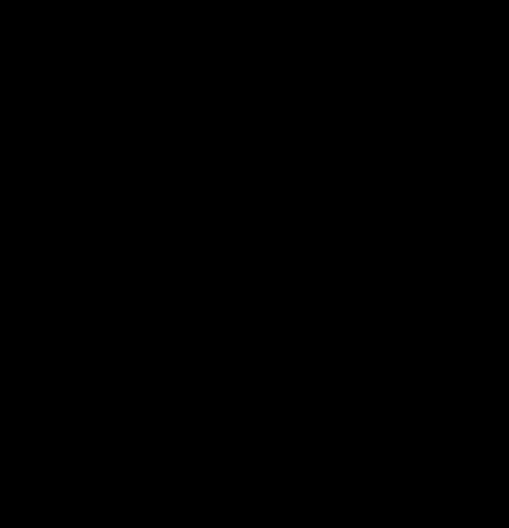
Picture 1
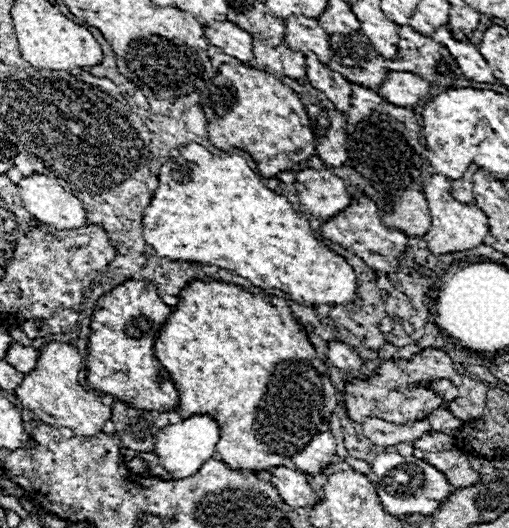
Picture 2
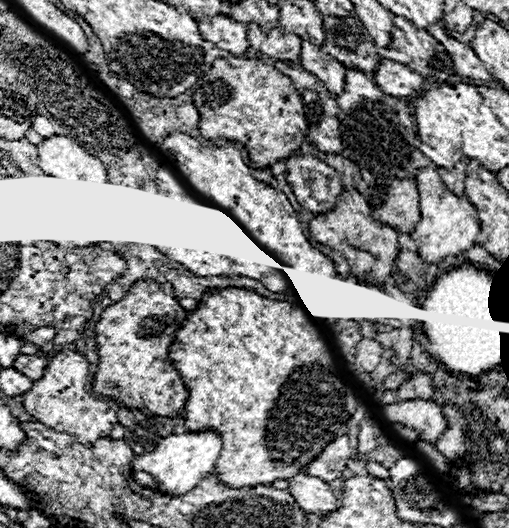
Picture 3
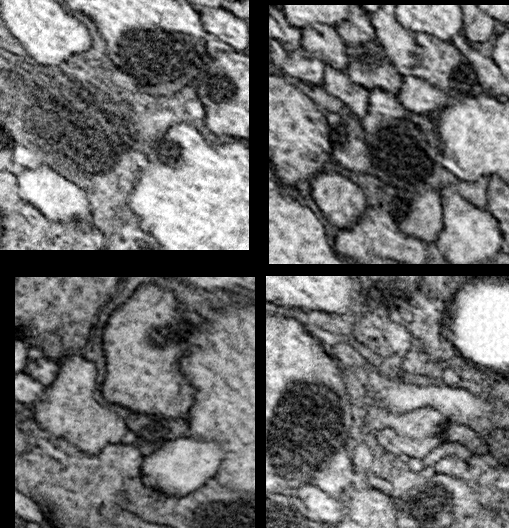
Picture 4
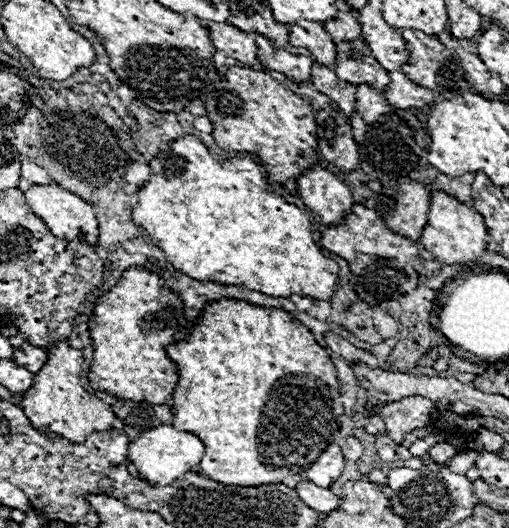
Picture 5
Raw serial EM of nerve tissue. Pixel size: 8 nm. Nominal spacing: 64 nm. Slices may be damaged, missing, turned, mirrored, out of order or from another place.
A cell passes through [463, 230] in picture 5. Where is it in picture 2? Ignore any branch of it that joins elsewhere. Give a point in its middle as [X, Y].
[457, 227]

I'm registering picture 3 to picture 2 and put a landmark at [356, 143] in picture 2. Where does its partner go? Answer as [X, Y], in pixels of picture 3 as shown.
[347, 129]

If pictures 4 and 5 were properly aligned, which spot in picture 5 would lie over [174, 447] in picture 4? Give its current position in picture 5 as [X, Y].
[160, 434]

